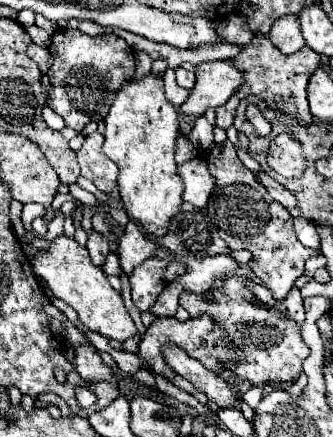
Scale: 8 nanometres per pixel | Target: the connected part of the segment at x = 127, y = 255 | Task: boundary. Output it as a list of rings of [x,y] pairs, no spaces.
[[[129,220],[127,226],[125,226],[125,234],[123,234],[123,238],[119,240],[119,250],[117,250],[123,272],[127,272],[127,276],[129,276],[129,274],[131,274],[143,260],[147,260],[157,248],[159,248],[159,246],[153,244],[151,240],[147,240],[147,238],[139,232],[139,228],[135,226],[135,222]]]

